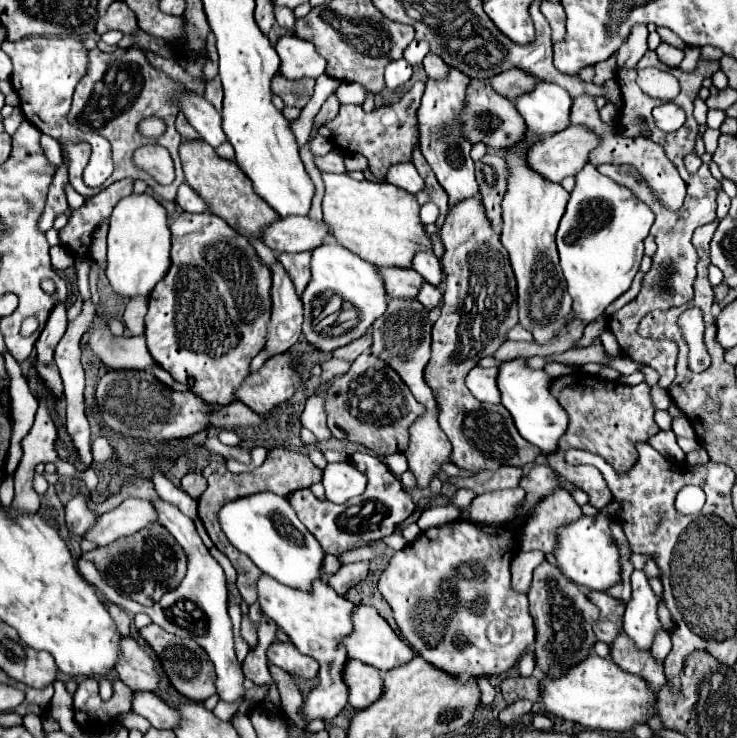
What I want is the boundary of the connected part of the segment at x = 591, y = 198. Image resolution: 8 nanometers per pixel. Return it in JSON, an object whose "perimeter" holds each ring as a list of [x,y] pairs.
{"perimeter":[[[587,164],[577,174],[577,184],[571,192],[565,216],[561,218],[559,230],[557,230],[557,250],[561,258],[563,276],[569,286],[569,294],[573,298],[573,312],[575,318],[581,318],[585,322],[593,322],[597,316],[605,312],[605,308],[619,298],[623,292],[629,290],[641,258],[643,258],[643,238],[649,234],[649,228],[655,220],[655,214],[651,208],[641,202],[629,188],[617,184],[609,176],[603,176],[593,164]]]}

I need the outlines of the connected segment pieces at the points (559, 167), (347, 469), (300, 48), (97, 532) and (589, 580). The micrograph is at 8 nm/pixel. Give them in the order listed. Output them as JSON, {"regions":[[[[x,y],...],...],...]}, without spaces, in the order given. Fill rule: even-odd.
{"regions":[[[[569,126],[563,132],[557,132],[553,136],[541,138],[537,144],[531,146],[527,152],[529,166],[533,170],[539,170],[543,176],[547,176],[551,182],[561,182],[565,176],[575,176],[587,162],[589,152],[601,142],[601,138],[587,126]]],[[[351,462],[327,464],[323,470],[325,494],[333,504],[345,504],[347,500],[365,492],[367,476],[359,472]]],[[[293,34],[279,38],[275,50],[281,58],[279,74],[283,74],[287,80],[319,78],[325,72],[325,60],[315,46],[311,42],[299,40]]],[[[125,498],[117,508],[105,512],[97,526],[87,532],[87,540],[97,542],[99,546],[107,546],[117,538],[131,536],[145,526],[157,522],[157,510],[149,500],[141,498]]],[[[583,516],[569,526],[559,528],[559,546],[553,552],[559,568],[569,576],[575,584],[585,586],[589,590],[605,592],[621,582],[621,564],[619,564],[619,550],[615,538],[609,530],[609,520],[605,516]]]]}

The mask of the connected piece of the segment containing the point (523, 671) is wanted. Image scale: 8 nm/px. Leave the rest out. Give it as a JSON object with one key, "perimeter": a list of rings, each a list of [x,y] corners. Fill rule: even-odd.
{"perimeter":[[[529,648],[527,654],[519,660],[519,674],[523,677],[529,677],[535,668],[535,660],[533,660],[533,650]]]}

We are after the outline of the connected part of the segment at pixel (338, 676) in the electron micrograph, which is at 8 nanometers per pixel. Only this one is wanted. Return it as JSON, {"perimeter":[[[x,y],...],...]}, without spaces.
{"perimeter":[[[261,576],[257,582],[259,592],[259,604],[261,610],[277,622],[277,626],[291,638],[295,648],[301,654],[307,654],[315,658],[321,666],[319,670],[319,684],[307,700],[301,706],[301,714],[311,720],[331,720],[335,718],[345,706],[347,706],[347,684],[343,680],[343,670],[347,664],[347,650],[343,646],[343,640],[353,632],[353,610],[355,604],[347,598],[339,596],[327,582],[317,580],[315,588],[311,592],[299,592],[295,588],[283,586],[277,580],[271,580],[269,576]]]}

